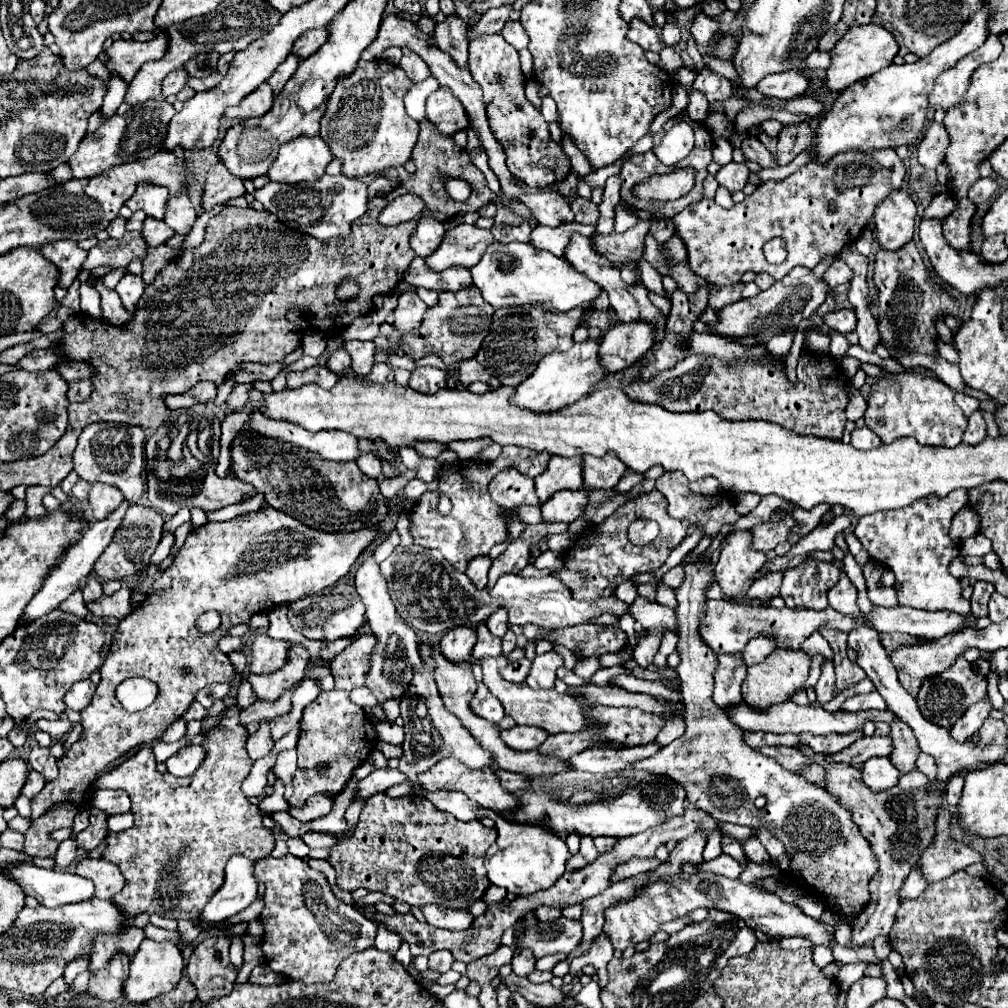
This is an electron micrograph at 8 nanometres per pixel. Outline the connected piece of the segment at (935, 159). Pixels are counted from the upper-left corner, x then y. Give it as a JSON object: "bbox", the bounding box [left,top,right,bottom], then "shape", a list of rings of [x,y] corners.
{"bbox":[918,124,948,168],"shape":[[[930,124],[922,142],[918,144],[918,162],[926,168],[936,168],[944,160],[948,148],[948,132],[942,124]]]}

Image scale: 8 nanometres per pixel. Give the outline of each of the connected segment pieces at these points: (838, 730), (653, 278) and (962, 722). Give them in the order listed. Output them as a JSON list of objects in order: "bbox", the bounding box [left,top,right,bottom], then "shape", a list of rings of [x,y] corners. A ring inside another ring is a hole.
[{"bbox":[722,700,896,736],"shape":[[[744,700],[732,706],[722,708],[722,712],[730,718],[732,724],[736,724],[742,732],[774,732],[774,734],[804,734],[810,732],[814,736],[826,736],[826,734],[850,734],[856,730],[862,730],[864,724],[868,721],[883,721],[891,724],[896,715],[889,710],[860,710],[860,712],[848,712],[848,710],[836,710],[836,712],[828,712],[820,706],[796,706],[794,702],[784,702],[784,704],[772,704],[764,710],[758,708],[750,708]]]},{"bbox":[638,257,666,296],"shape":[[[643,257],[638,260],[638,266],[642,284],[644,284],[650,292],[656,292],[658,296],[666,296],[666,288],[664,288],[664,284],[662,284],[662,276],[660,276],[660,272],[654,270],[652,264],[646,261]]]},{"bbox":[950,698,992,742],"shape":[[[988,698],[982,700],[980,704],[972,704],[972,708],[968,708],[968,712],[964,712],[964,716],[960,720],[956,720],[956,724],[950,728],[950,736],[956,742],[966,742],[970,736],[974,736],[980,730],[980,726],[988,718],[990,710],[992,710],[992,706],[990,706]]]}]

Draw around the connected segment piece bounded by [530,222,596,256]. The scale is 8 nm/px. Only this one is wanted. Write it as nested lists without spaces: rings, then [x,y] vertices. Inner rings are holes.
[[[564,222],[556,228],[550,226],[538,226],[532,230],[530,244],[540,250],[550,250],[556,256],[564,256],[564,250],[568,246],[568,240],[574,232],[580,232],[582,236],[592,238],[596,232],[596,226],[592,224],[578,224],[578,222]]]

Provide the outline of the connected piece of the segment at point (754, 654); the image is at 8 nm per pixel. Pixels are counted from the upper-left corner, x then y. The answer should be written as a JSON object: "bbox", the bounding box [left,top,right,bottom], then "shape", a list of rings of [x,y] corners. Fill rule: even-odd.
{"bbox":[744,634,776,666],"shape":[[[760,634],[760,636],[752,638],[746,644],[746,648],[744,648],[744,662],[746,662],[746,666],[764,660],[762,656],[768,656],[772,650],[776,650],[776,636]]]}

